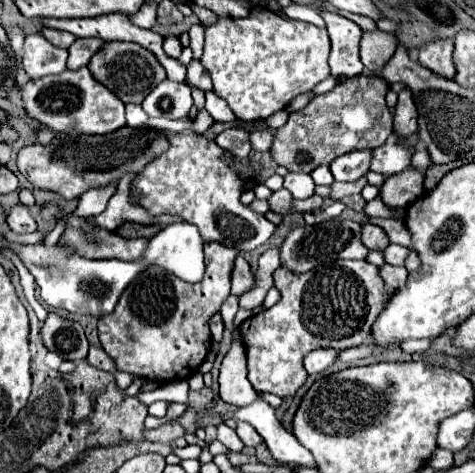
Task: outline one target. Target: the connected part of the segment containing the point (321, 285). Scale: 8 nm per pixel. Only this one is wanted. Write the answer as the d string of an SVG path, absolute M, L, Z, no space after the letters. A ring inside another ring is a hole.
M334 261L326 263L318 269L312 269L310 273L290 273L288 269L278 267L274 271L274 285L282 293L282 299L262 313L252 315L250 327L240 329L242 343L246 347L246 359L248 359L248 379L252 387L258 393L272 393L278 397L294 397L296 391L306 383L306 369L302 365L302 359L314 351L314 349L348 349L362 345L366 337L370 337L370 325L374 323L374 317L382 311L382 305L386 299L390 299L390 291L384 287L384 281L378 273L376 265L370 265L368 261Z

